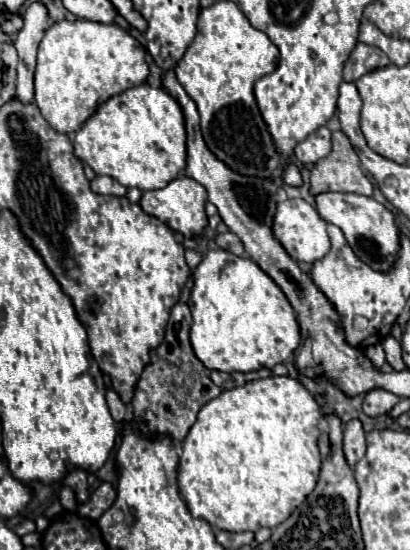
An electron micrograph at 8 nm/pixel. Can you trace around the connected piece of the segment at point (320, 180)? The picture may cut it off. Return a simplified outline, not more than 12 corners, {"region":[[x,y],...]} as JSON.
{"region":[[344,132],[314,164],[310,192],[372,196],[372,184]]}

